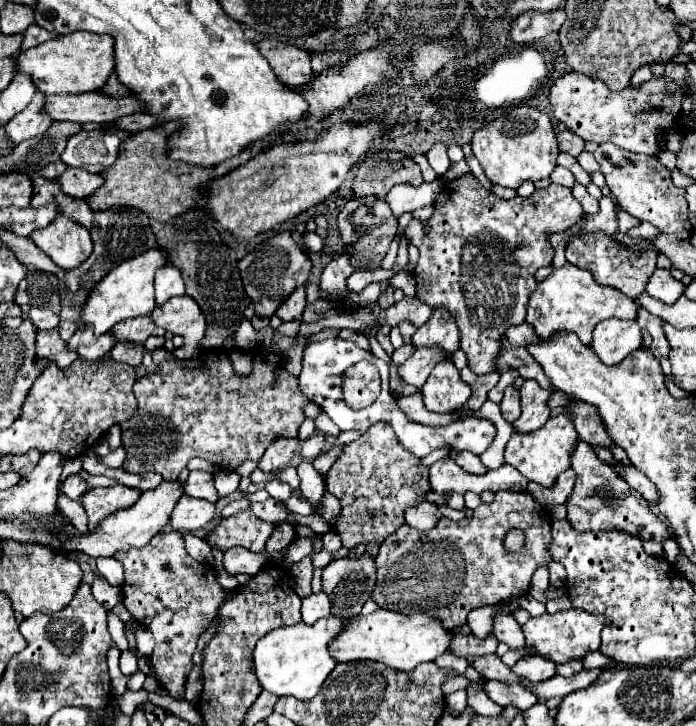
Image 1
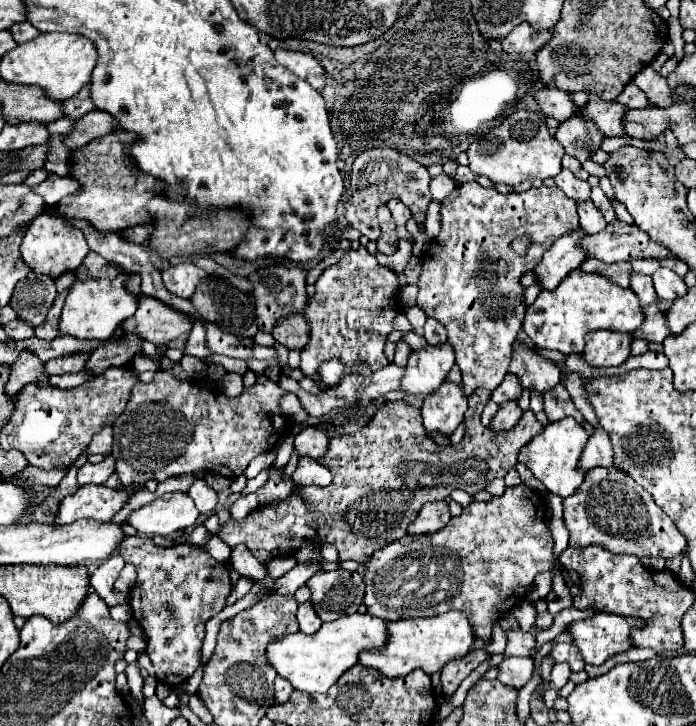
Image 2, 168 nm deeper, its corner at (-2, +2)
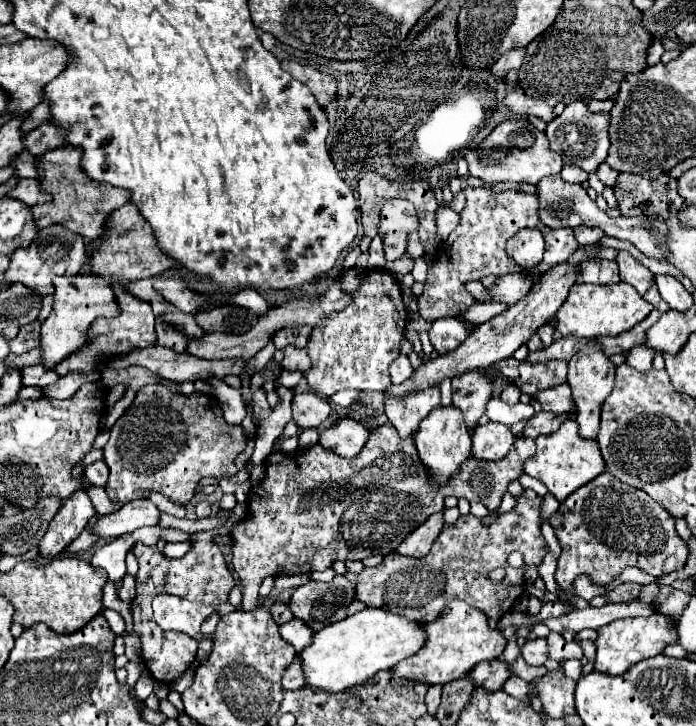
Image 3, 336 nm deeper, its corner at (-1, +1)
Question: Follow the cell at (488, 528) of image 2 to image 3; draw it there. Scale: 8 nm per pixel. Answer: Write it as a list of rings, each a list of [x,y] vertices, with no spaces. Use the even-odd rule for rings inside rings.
[[[525,488],[521,496],[515,496],[515,500],[517,506],[511,512],[497,514],[489,526],[483,524],[483,518],[473,514],[459,516],[455,524],[443,528],[427,558],[403,558],[401,554],[391,552],[379,566],[363,568],[355,586],[357,600],[369,608],[383,608],[415,622],[429,622],[439,616],[447,602],[457,598],[483,610],[489,618],[489,626],[497,628],[499,618],[513,608],[515,600],[523,592],[525,566],[539,568],[549,550],[539,532],[541,498],[533,490]],[[515,550],[523,554],[525,566],[521,568],[513,568],[507,562],[507,556]],[[497,566],[507,570],[501,582],[489,580],[489,572]]]

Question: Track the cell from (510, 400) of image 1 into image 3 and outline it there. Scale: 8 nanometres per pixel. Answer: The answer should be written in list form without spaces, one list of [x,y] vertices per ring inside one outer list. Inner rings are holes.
[[[499,422],[477,426],[473,434],[473,456],[483,460],[499,460],[511,450],[515,438],[517,436],[511,432],[511,428]]]

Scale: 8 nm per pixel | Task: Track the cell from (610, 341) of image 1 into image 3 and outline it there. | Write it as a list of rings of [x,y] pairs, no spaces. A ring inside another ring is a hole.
[[[589,340],[579,354],[575,354],[569,360],[569,374],[567,374],[567,384],[573,390],[573,398],[577,404],[577,420],[579,420],[579,436],[587,440],[597,440],[599,434],[599,412],[601,404],[613,390],[613,380],[615,380],[615,364],[609,360],[607,354],[603,354],[603,346],[599,342]]]

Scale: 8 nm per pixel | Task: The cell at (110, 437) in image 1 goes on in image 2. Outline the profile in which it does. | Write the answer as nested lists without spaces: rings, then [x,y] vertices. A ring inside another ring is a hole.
[[[106,456],[106,459],[98,465],[86,463],[80,471],[78,471],[78,485],[86,485],[86,483],[96,483],[102,485],[110,475],[114,473],[112,469],[112,457]]]

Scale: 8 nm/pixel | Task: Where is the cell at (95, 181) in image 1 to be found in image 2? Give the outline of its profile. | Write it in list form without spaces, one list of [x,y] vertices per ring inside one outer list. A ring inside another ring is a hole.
[[[48,175],[40,185],[32,187],[34,193],[38,193],[38,195],[44,197],[46,205],[54,205],[56,201],[60,201],[62,197],[66,197],[68,193],[72,193],[76,189],[80,189],[80,187],[68,175],[66,177],[52,177],[52,175]]]

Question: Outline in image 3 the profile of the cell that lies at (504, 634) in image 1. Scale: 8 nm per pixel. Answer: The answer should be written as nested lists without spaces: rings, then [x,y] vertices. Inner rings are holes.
[[[545,638],[527,640],[521,648],[521,656],[531,666],[543,666],[547,660],[547,640]]]

